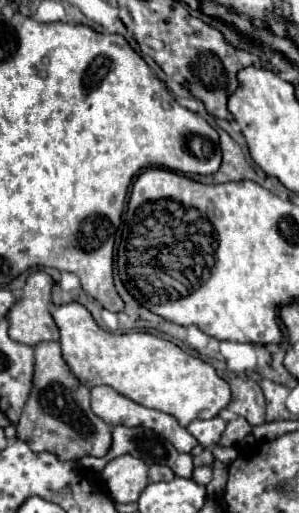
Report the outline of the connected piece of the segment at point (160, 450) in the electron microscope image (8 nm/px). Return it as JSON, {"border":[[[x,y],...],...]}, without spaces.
{"border":[[[127,426],[113,428],[113,444],[111,450],[107,452],[107,458],[83,458],[81,464],[91,470],[103,470],[103,466],[111,458],[123,454],[131,454],[143,460],[145,464],[169,466],[179,478],[191,478],[193,474],[191,454],[179,454],[169,442],[163,442],[159,434],[151,434],[151,430],[127,428]]]}

